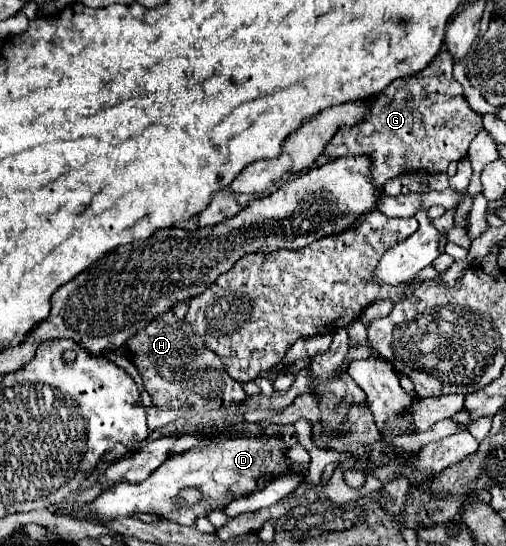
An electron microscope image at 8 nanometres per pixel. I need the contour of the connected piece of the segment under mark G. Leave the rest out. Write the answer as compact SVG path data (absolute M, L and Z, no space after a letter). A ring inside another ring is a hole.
M442 51L420 73L396 79L372 99L370 117L352 129L340 129L326 145L324 155L370 155L378 187L406 171L440 173L448 169L450 161L464 159L470 141L482 131L482 115L468 105L464 87L452 77L452 65L452 55ZM402 81L410 81L408 89L402 89Z

